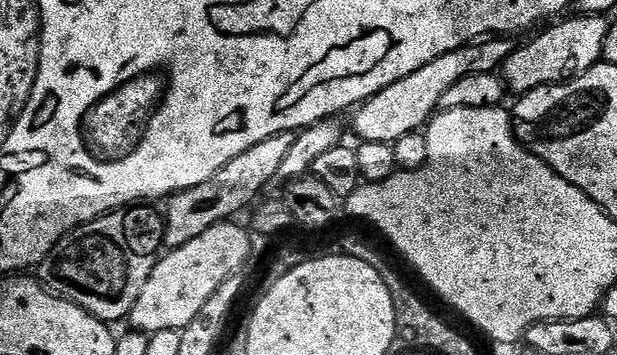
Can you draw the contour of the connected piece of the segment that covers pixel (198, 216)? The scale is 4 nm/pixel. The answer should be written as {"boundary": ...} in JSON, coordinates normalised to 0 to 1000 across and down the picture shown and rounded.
{"boundary":[[[459,369],[392,431],[392,442],[379,442],[340,510],[327,510],[327,521],[314,521],[314,532],[292,538],[271,563],[272,594],[266,608],[266,696],[277,701],[301,690],[301,679],[314,679],[326,656],[334,656],[350,628],[360,628],[382,611],[394,583],[407,586],[423,558],[421,535],[446,507],[451,465],[457,465],[470,408],[476,408],[481,372]]]}

